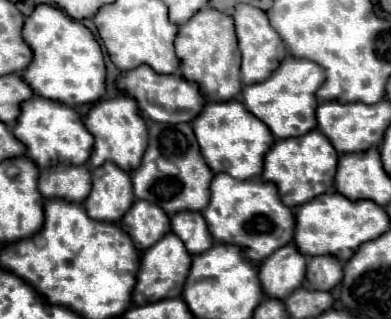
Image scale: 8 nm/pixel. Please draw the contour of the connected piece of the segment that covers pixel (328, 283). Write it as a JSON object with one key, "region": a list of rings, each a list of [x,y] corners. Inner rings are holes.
{"region":[[[330,255],[308,259],[306,289],[310,291],[332,291],[342,279],[342,263],[330,259]]]}

